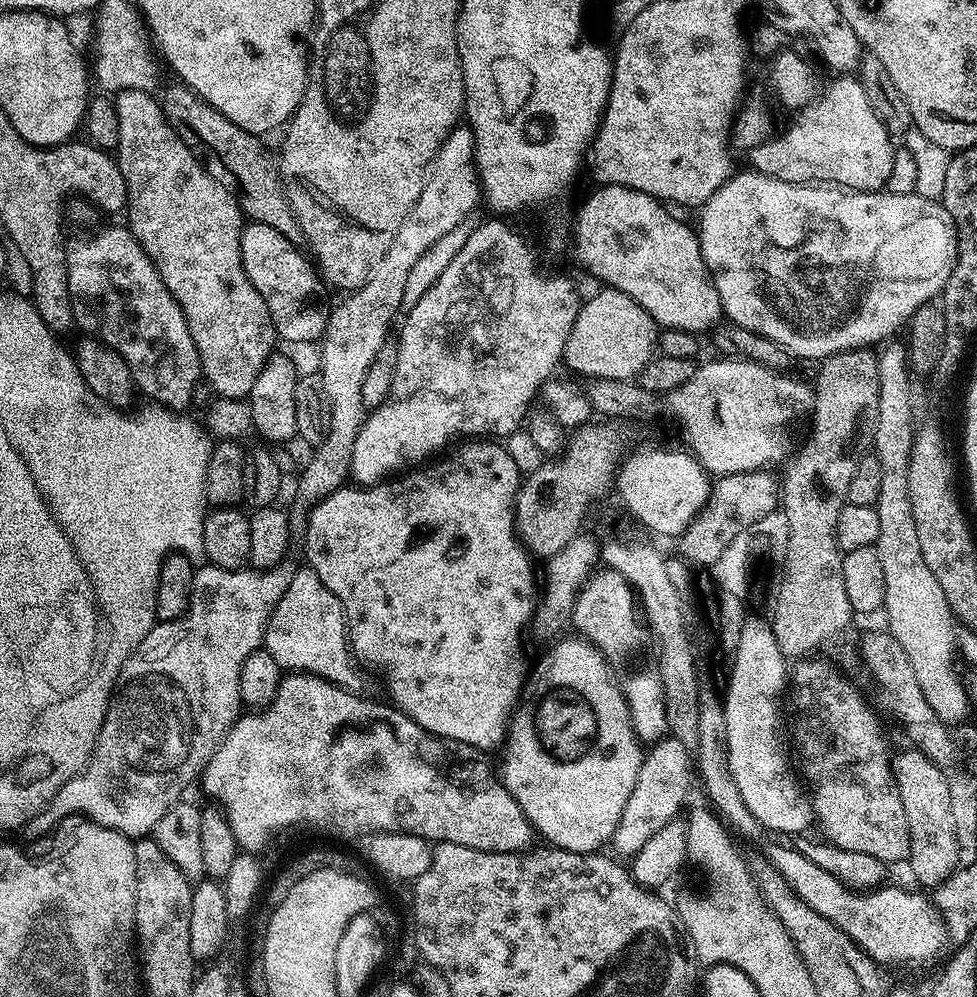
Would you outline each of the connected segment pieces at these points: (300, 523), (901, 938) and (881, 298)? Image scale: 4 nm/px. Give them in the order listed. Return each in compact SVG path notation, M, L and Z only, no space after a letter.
M457 126L442 142L436 157L428 165L428 175L424 178L422 194L418 202L406 214L400 232L394 242L384 251L383 258L376 265L368 281L361 287L349 291L340 305L328 313L328 325L322 337L320 348L320 368L318 374L324 380L324 395L328 401L328 434L323 443L317 445L300 481L296 484L296 501L290 507L290 523L293 529L305 527L310 509L319 500L324 500L331 492L345 487L352 471L354 438L362 430L366 419L366 409L362 402L362 382L366 382L366 370L378 359L388 336L396 312L401 311L402 294L406 294L406 282L414 262L438 238L450 234L467 216L477 210L476 203L482 200L481 173L477 168L477 140L471 127Z
M772 844L766 853L769 864L790 882L792 889L810 906L818 910L834 926L844 931L871 960L887 964L932 964L950 944L948 927L935 903L923 891L907 892L904 888L881 886L871 890L849 888L834 874L822 870L810 858L802 858L795 846Z
M755 170L747 171L737 171L729 176L728 181L703 204L698 212L698 220L700 216L698 235L702 258L710 270L714 286L718 290L723 315L731 323L742 326L746 330L754 330L758 334L778 342L781 348L793 357L805 356L808 360L819 362L830 354L838 354L851 348L876 346L887 341L896 334L895 331L899 327L901 329L911 320L912 315L923 304L935 301L943 293L946 282L956 265L960 239L956 236L956 223L939 199L928 200L917 194L890 194L886 190L855 192L852 188L829 186L823 182L791 184L782 182L778 178L770 178Z

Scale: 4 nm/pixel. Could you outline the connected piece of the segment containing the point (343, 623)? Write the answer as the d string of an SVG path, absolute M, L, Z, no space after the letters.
M307 566L297 567L286 594L278 598L278 606L270 614L264 628L262 646L278 662L281 670L289 673L307 672L309 676L321 676L341 688L355 689L360 672L352 661L354 652L348 637L348 619L344 616L342 602L318 578L318 574Z

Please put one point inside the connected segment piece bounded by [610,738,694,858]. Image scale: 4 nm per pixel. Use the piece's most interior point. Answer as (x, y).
(667, 771)

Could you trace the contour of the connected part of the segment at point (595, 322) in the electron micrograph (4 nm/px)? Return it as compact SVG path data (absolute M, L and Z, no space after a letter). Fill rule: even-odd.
M605 287L604 292L583 301L578 318L574 318L574 330L566 338L563 367L577 377L588 376L592 380L631 380L652 360L658 348L658 325L654 318L634 298Z

